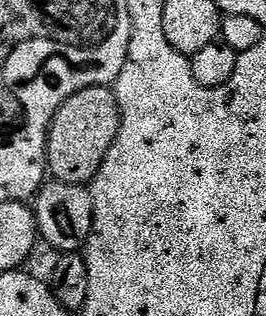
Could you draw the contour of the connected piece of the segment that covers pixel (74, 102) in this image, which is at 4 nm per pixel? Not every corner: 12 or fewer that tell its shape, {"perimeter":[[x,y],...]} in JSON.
{"perimeter":[[109,86],[62,103],[46,137],[59,183],[86,185],[118,136]]}

